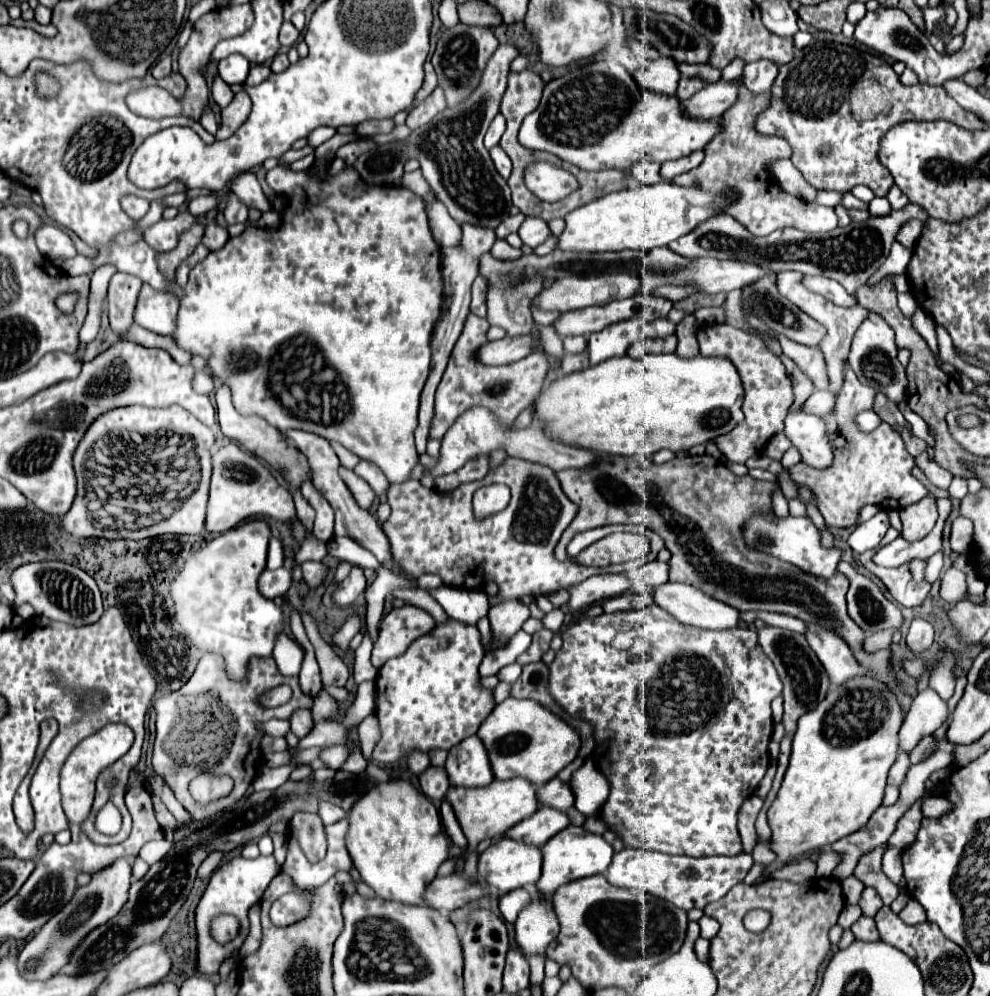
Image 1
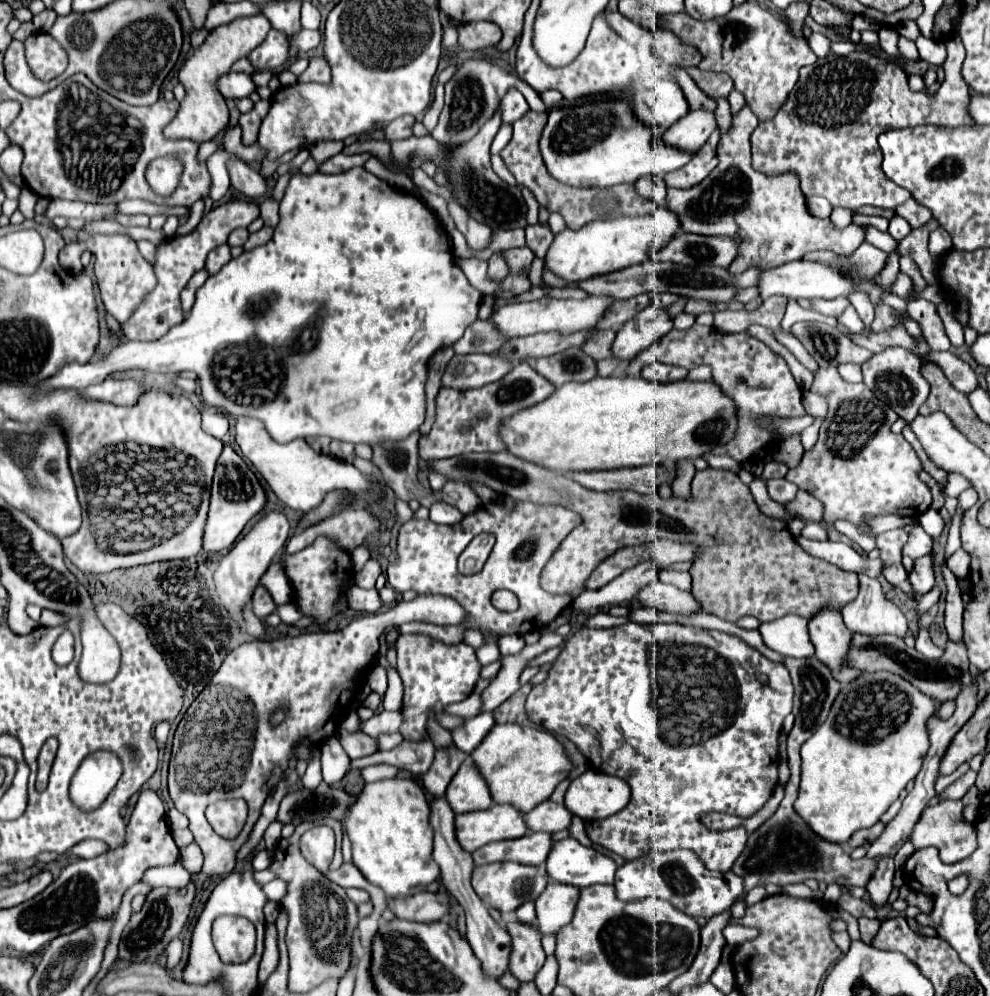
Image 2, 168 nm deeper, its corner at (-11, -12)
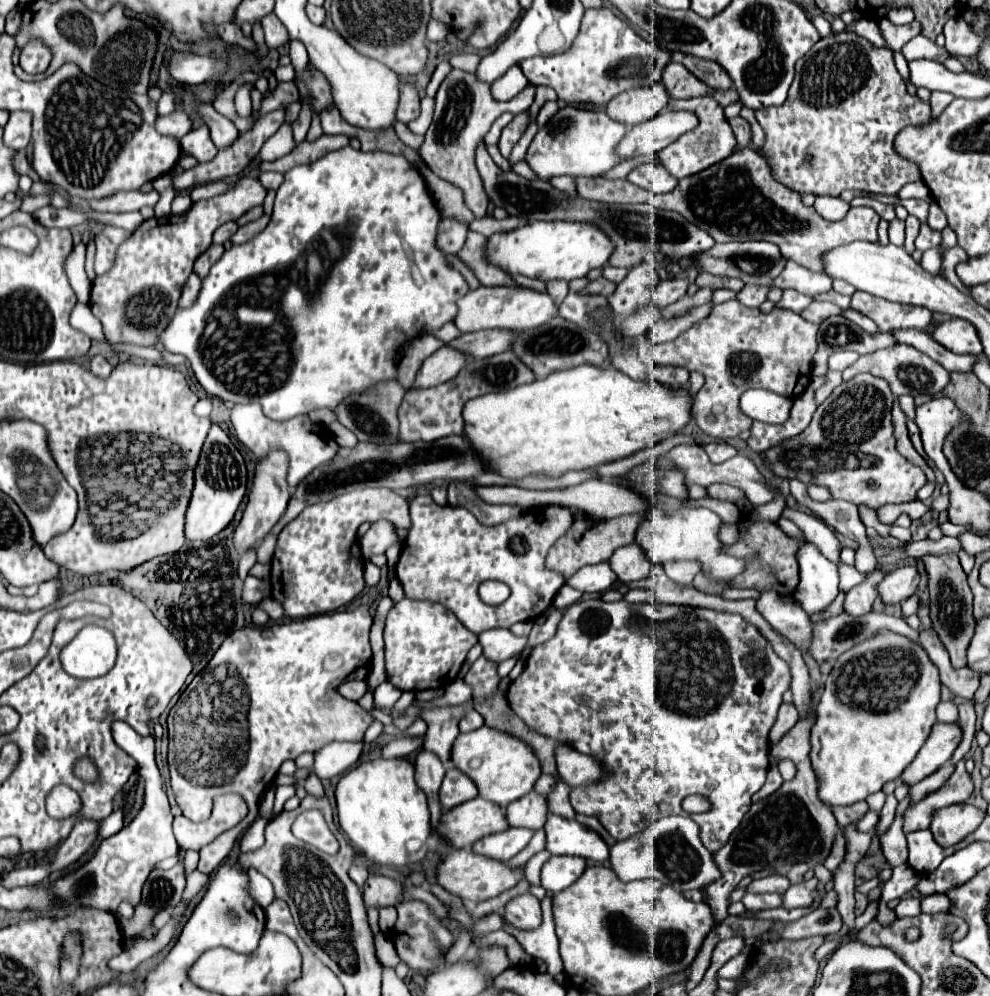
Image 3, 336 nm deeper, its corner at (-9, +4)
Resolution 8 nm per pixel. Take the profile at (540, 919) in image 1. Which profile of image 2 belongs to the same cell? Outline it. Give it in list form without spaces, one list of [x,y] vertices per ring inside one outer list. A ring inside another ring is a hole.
[[[549,882],[547,888],[543,890],[543,896],[535,900],[539,930],[543,934],[557,934],[565,924],[571,922],[577,900],[579,888]]]

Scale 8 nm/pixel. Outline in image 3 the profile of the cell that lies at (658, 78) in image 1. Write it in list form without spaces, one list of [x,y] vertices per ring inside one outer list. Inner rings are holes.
[[[651,84],[645,88],[641,86],[621,92],[607,104],[605,112],[609,112],[609,116],[621,120],[627,126],[635,126],[651,120],[655,114],[665,110],[669,100],[671,96],[663,84]]]

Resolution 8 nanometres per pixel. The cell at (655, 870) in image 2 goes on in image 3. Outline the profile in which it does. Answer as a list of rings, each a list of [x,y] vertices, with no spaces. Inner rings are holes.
[[[689,816],[661,818],[641,834],[617,842],[611,848],[609,862],[611,862],[611,870],[619,876],[621,882],[657,878],[679,892],[703,890],[711,882],[721,880],[721,870],[717,868],[713,854],[699,840],[699,828]]]

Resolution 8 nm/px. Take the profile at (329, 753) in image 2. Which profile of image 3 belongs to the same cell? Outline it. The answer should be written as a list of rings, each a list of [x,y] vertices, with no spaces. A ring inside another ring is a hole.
[[[331,742],[315,752],[313,770],[319,778],[341,776],[355,766],[363,750],[363,742]]]

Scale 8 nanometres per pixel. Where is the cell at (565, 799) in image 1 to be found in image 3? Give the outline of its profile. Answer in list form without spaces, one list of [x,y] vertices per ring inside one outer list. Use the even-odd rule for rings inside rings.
[[[529,792],[523,798],[511,802],[505,812],[507,812],[509,826],[523,826],[533,830],[543,828],[547,822],[547,816],[551,814],[547,796],[537,792]]]

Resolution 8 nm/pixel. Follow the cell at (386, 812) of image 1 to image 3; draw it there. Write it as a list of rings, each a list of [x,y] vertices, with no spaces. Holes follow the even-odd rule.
[[[377,758],[355,766],[339,780],[335,796],[341,830],[353,848],[361,850],[369,860],[383,866],[407,868],[427,856],[427,838],[431,834],[427,798],[417,788],[415,768],[407,758]]]

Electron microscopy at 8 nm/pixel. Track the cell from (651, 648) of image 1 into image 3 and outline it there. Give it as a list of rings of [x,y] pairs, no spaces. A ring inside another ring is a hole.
[[[583,600],[581,604],[573,604],[565,610],[557,634],[535,646],[531,656],[527,658],[523,674],[511,682],[507,690],[509,706],[517,716],[521,716],[527,726],[535,728],[537,732],[551,736],[563,744],[569,744],[577,752],[591,754],[597,758],[603,768],[609,772],[607,780],[589,788],[573,788],[571,790],[571,802],[577,814],[585,816],[597,816],[603,828],[615,838],[625,840],[639,832],[643,832],[653,820],[673,816],[673,814],[685,814],[681,808],[681,800],[689,794],[703,794],[711,800],[711,810],[707,814],[691,814],[691,820],[697,822],[701,830],[701,840],[709,852],[717,852],[733,834],[733,830],[741,824],[741,818],[749,812],[751,796],[765,784],[765,776],[769,770],[769,730],[775,724],[777,710],[783,702],[783,692],[787,692],[791,686],[791,670],[785,660],[781,660],[771,644],[759,634],[755,626],[745,622],[737,614],[727,612],[713,612],[705,608],[691,608],[691,606],[673,606],[673,604],[629,604],[629,602],[603,602],[603,600]]]

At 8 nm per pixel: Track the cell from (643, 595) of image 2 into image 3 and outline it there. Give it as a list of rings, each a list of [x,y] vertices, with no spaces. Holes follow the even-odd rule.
[[[629,544],[625,548],[617,548],[611,556],[611,568],[617,574],[621,582],[637,582],[645,580],[653,574],[653,564],[645,560],[645,554],[641,552],[639,544]]]

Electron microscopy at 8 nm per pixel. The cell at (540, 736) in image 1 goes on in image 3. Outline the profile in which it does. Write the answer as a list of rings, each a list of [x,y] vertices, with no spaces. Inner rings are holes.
[[[481,726],[469,734],[459,734],[457,744],[453,744],[451,762],[461,766],[461,770],[473,778],[479,788],[479,796],[485,796],[503,808],[513,800],[529,794],[541,776],[541,764],[533,748],[521,738],[491,726]]]

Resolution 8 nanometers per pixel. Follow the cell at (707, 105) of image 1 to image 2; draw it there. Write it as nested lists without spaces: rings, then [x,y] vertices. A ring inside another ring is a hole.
[[[707,110],[689,112],[681,120],[677,120],[675,126],[663,132],[663,142],[693,154],[707,142],[707,138],[715,128],[717,128],[717,122],[713,112],[707,112]]]

